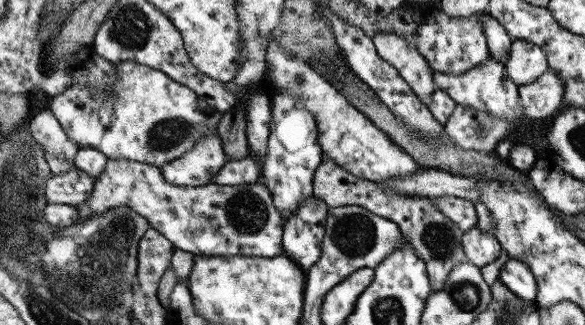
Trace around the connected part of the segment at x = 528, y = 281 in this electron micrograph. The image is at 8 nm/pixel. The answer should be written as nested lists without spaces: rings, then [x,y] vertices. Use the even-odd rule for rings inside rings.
[[[507,259],[501,267],[499,282],[505,284],[513,294],[532,302],[535,302],[536,295],[539,293],[540,285],[537,283],[537,277],[533,276],[529,265],[521,259]]]

